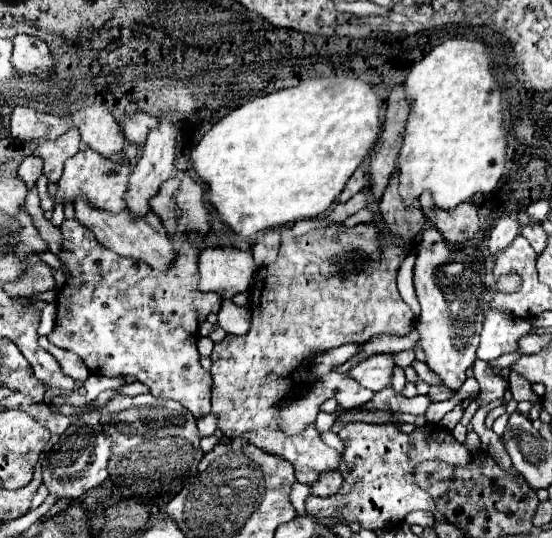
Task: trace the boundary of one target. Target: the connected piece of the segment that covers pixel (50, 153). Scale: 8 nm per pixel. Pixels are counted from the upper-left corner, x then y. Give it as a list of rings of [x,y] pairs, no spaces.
[[[72,128],[66,134],[62,134],[60,138],[56,138],[54,142],[44,140],[36,146],[34,152],[44,160],[44,174],[50,180],[58,182],[58,178],[62,176],[64,162],[78,152],[78,144],[80,144],[80,134],[76,128]]]

